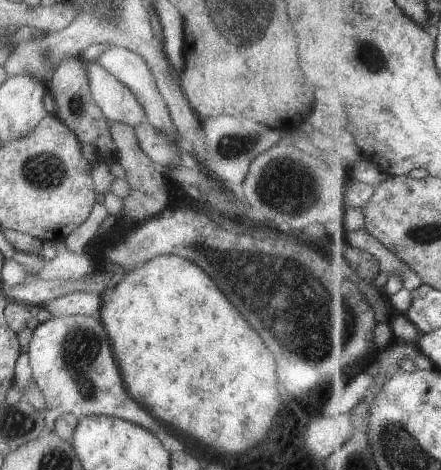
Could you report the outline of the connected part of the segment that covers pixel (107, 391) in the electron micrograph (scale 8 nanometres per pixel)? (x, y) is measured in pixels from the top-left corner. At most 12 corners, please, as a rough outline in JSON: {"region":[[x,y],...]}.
{"region":[[98,319],[32,330],[31,378],[55,418],[105,415],[181,447],[129,398]]}

